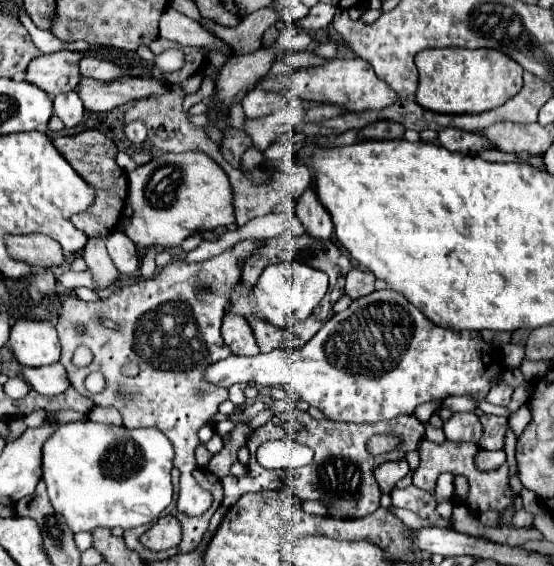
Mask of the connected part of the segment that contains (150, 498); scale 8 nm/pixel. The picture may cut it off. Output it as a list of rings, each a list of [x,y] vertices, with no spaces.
[[[91,420],[61,424],[43,444],[41,458],[41,478],[47,484],[49,500],[73,532],[95,530],[95,528],[137,528],[151,524],[159,514],[171,504],[173,468],[173,446],[169,438],[157,428],[137,428],[129,430],[125,426],[95,424]]]

